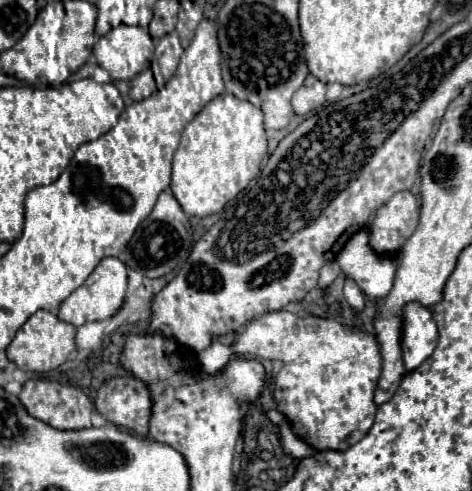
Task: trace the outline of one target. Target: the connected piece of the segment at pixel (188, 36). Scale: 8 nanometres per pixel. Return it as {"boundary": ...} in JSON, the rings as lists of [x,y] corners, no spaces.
{"boundary":[[[180,4],[176,32],[178,33],[180,40],[182,40],[183,48],[189,46],[198,26],[196,20],[190,20],[190,18],[188,18],[188,14],[190,14],[188,8],[182,8],[182,4]]]}

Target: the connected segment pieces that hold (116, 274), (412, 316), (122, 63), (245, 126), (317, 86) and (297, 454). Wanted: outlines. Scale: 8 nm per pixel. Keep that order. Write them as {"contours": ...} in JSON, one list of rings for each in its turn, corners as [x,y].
{"contours":[[[[104,258],[94,268],[94,272],[86,278],[86,282],[62,302],[58,318],[68,322],[68,324],[74,324],[74,326],[82,326],[84,322],[92,322],[92,320],[106,320],[106,318],[110,318],[112,314],[116,314],[120,310],[120,306],[124,302],[126,282],[128,282],[126,266],[118,258]]],[[[408,302],[402,308],[402,360],[410,372],[418,368],[436,348],[438,332],[432,312],[420,302]]],[[[122,24],[100,36],[92,52],[112,80],[130,80],[150,66],[154,42],[148,30]]],[[[218,94],[182,130],[178,150],[172,154],[172,192],[188,216],[220,212],[260,172],[266,156],[262,110],[232,94]]],[[[308,76],[306,82],[294,92],[294,96],[292,96],[292,108],[294,108],[296,114],[304,116],[310,110],[322,106],[326,102],[324,96],[326,96],[326,84],[320,82],[318,78],[314,78],[314,76]]],[[[286,418],[280,422],[278,430],[280,430],[282,448],[284,448],[284,452],[286,452],[288,456],[292,456],[292,458],[300,460],[300,458],[308,458],[308,456],[316,454],[316,450],[314,450],[314,448],[310,448],[302,438],[298,438],[298,436],[292,432],[290,424],[286,422]]]]}

